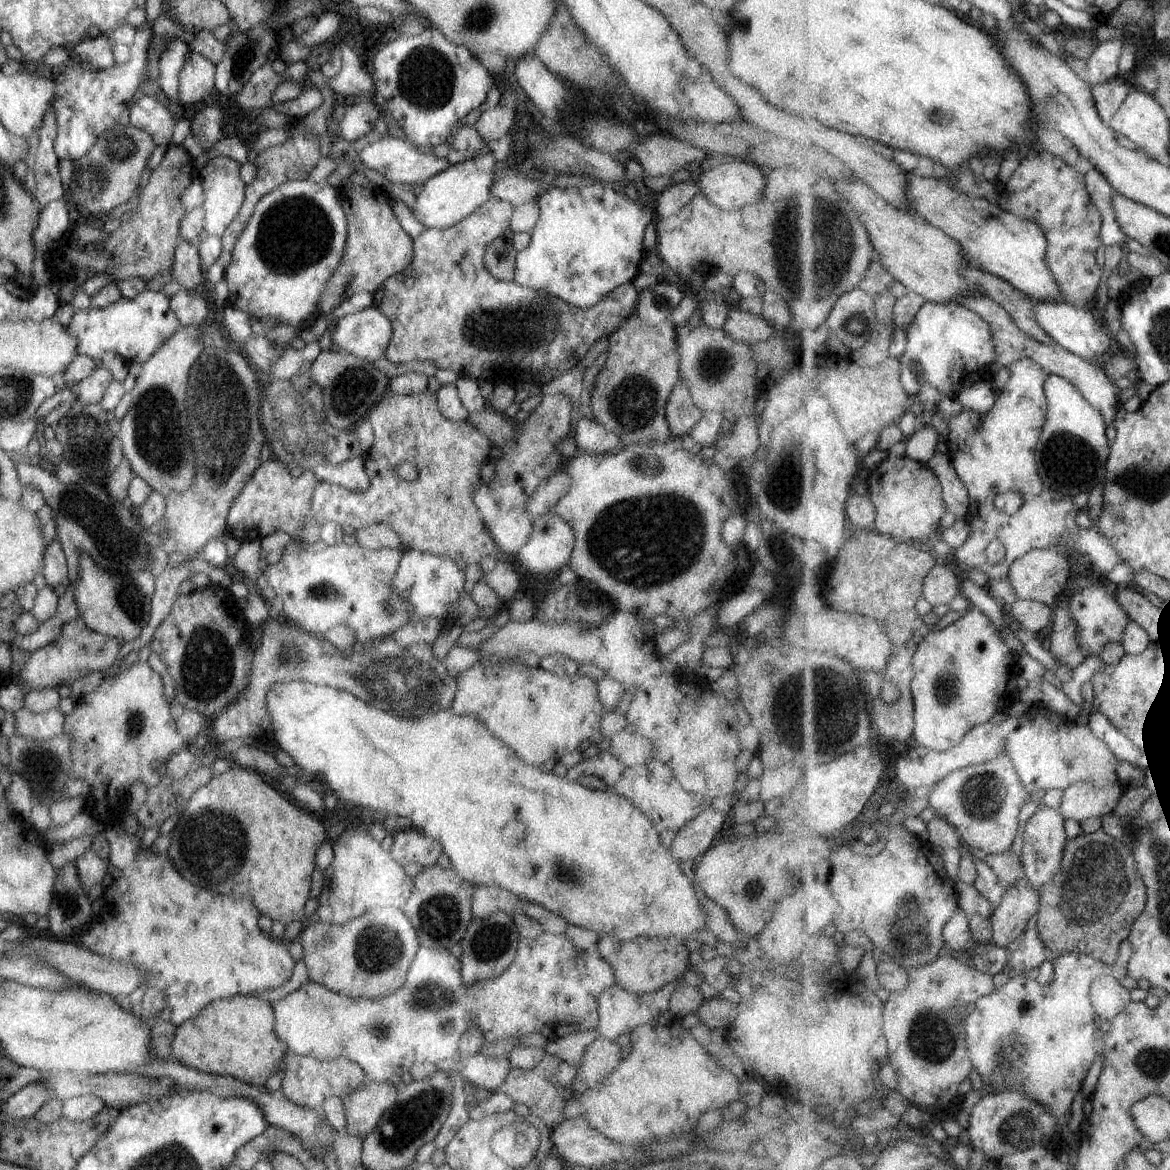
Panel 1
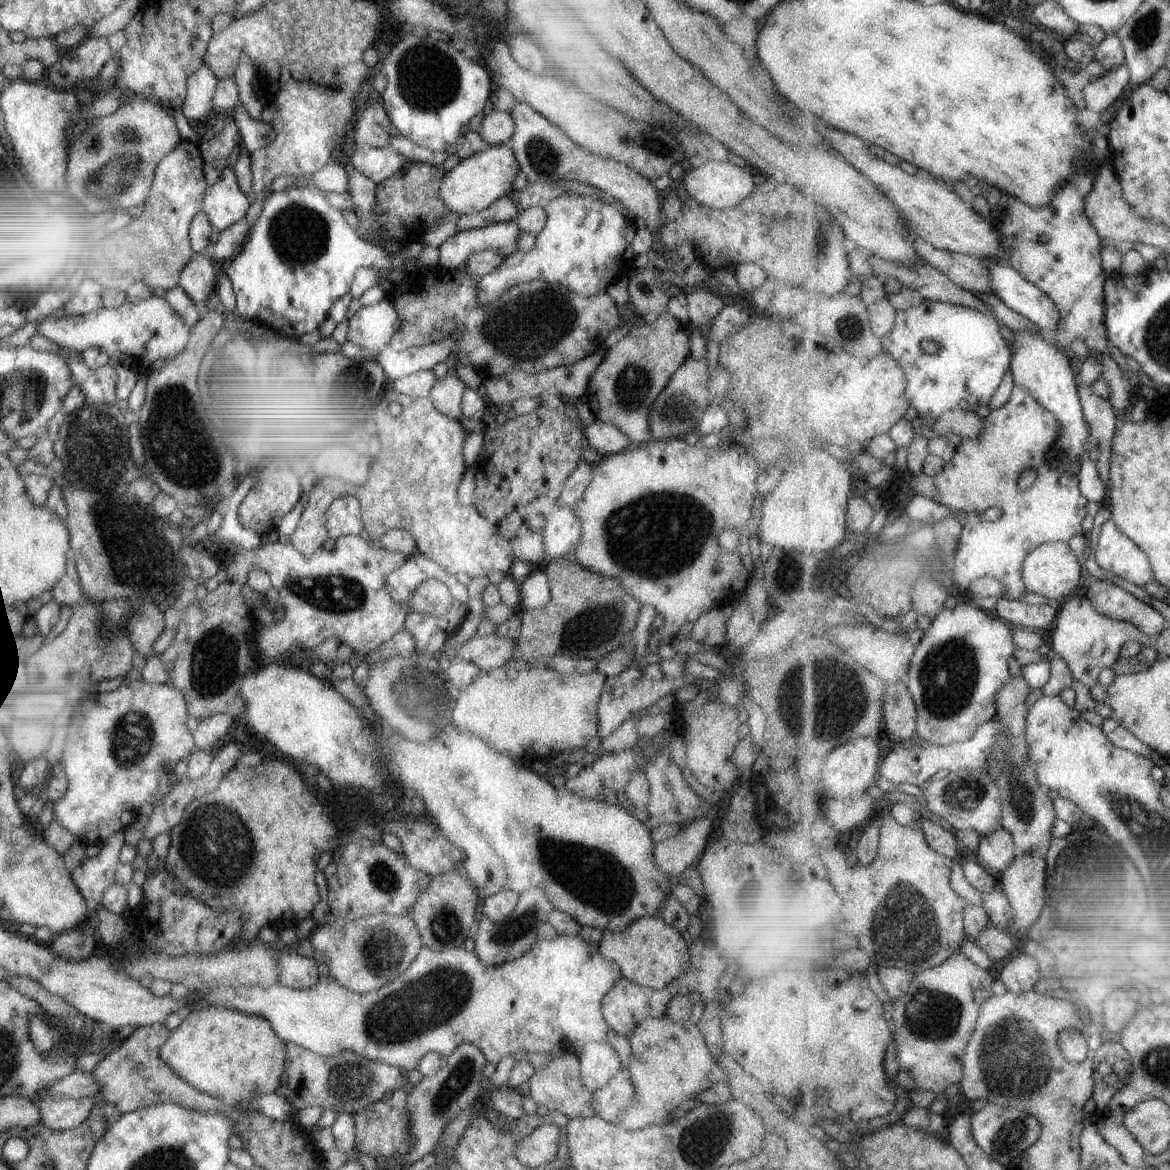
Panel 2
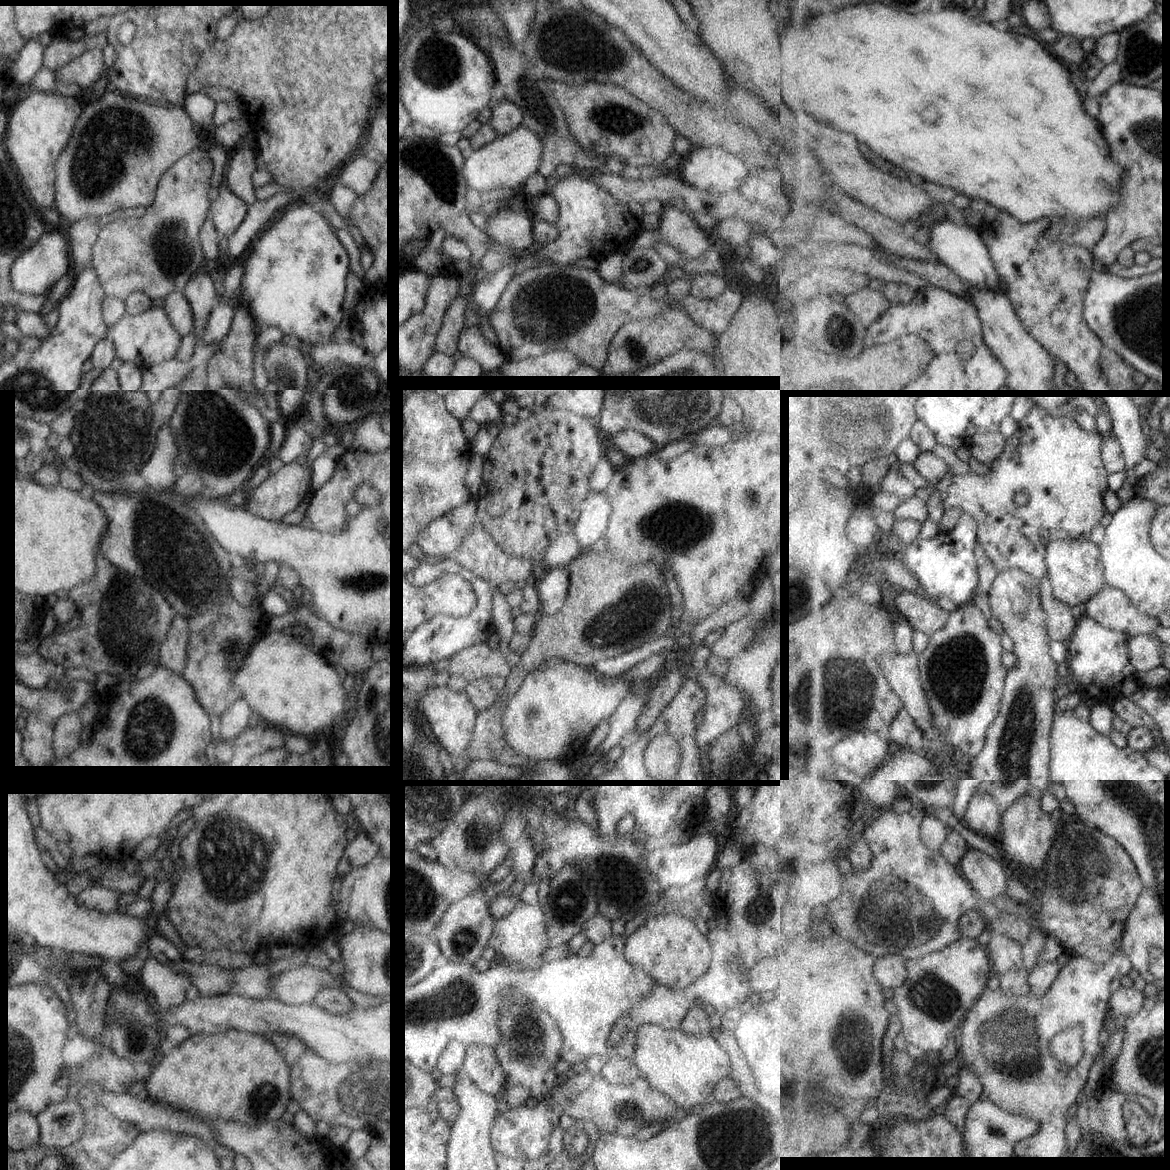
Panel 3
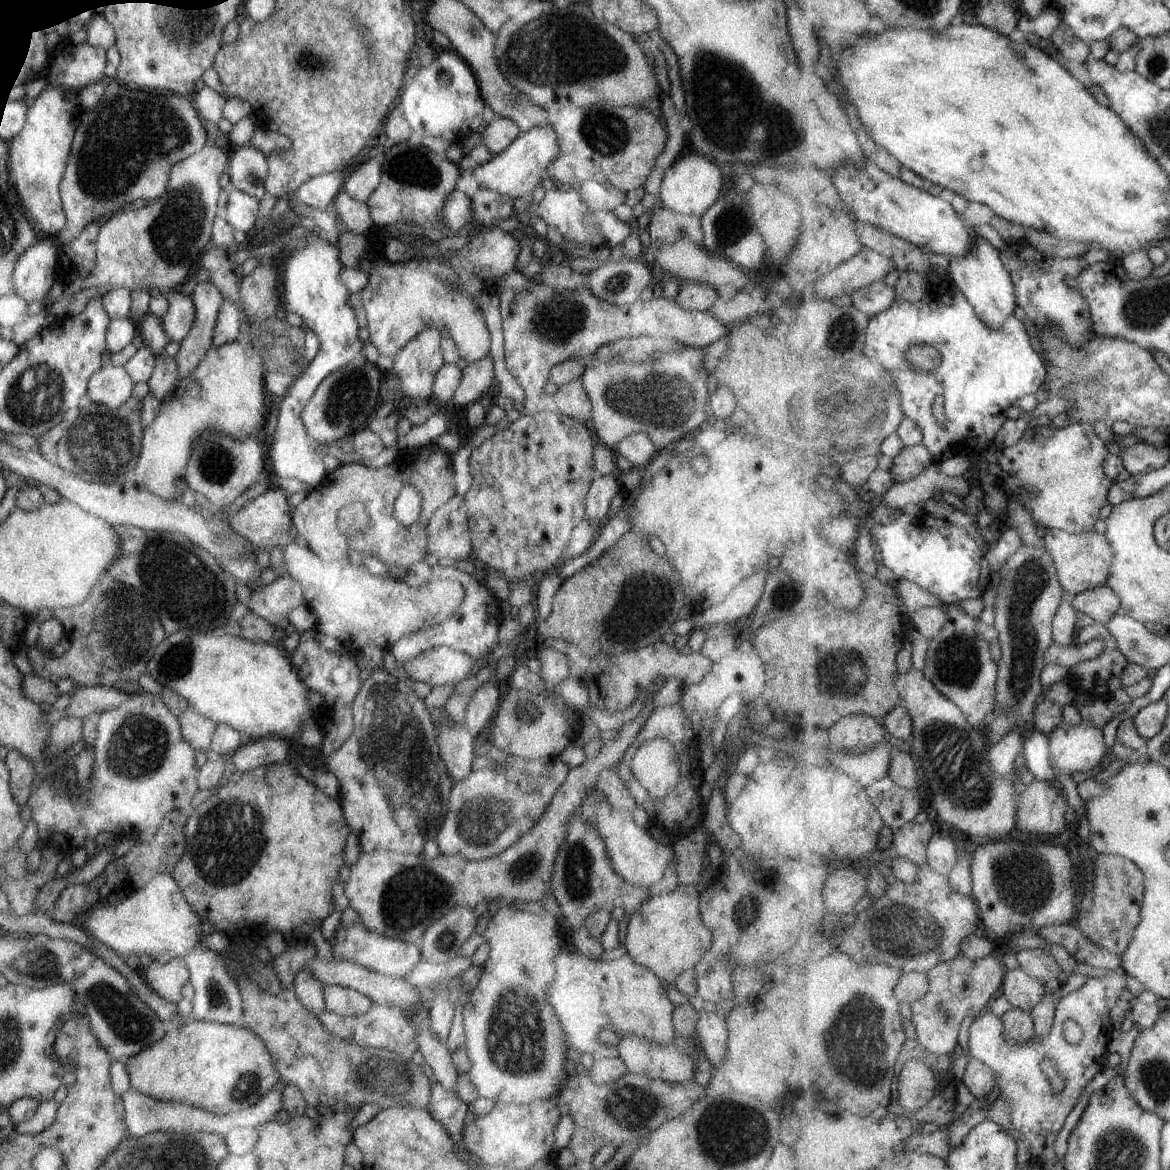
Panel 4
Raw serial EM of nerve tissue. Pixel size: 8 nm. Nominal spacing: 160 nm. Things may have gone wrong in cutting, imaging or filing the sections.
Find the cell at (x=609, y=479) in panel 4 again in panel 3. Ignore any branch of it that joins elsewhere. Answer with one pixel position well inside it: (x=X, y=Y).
(x=594, y=513)

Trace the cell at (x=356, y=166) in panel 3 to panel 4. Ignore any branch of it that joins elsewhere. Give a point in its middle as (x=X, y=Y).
(x=361, y=183)

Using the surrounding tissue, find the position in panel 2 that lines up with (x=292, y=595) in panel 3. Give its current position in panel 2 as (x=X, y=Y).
(x=277, y=609)

